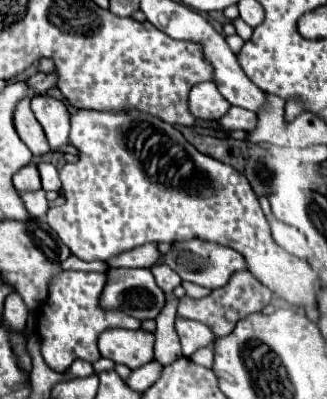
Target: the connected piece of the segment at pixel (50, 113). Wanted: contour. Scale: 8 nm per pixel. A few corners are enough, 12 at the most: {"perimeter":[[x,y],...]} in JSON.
{"perimeter":[[37,95],[31,109],[51,149],[69,143],[69,111],[51,95]]}

